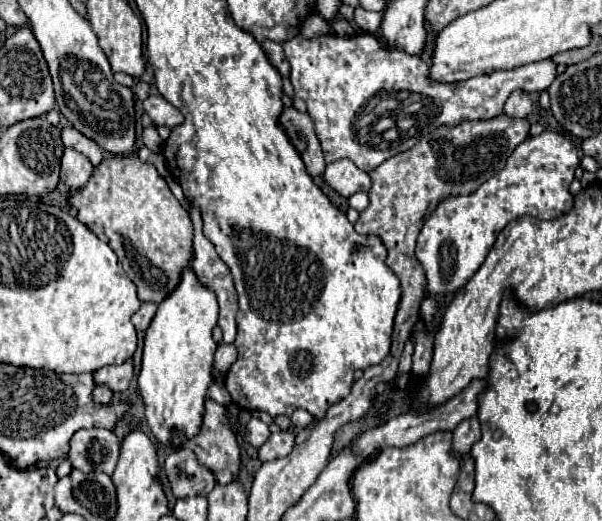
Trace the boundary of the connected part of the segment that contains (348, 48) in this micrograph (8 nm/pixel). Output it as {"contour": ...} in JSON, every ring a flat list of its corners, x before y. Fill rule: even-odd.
{"contour":[[299,33,293,39,285,41,283,49,291,65,289,79,293,83,295,95,307,103,307,113,313,119,317,137,325,153,325,161,331,163,349,157,363,171,371,171,379,167,383,161,387,161,389,157,411,149,423,135,431,133,439,125,457,125,461,121,497,117,503,113,505,99,515,89,523,89,527,93,545,91,557,77,557,63,553,63,553,59,545,59,517,69,495,71,491,75,481,75,451,85,431,83,427,79,427,71,429,71,427,63,399,49,383,49,371,33,359,33,353,37,339,37,335,33,327,33,313,39,307,39],[383,101,389,105,389,109,385,111,393,121,389,129,383,129]]}

